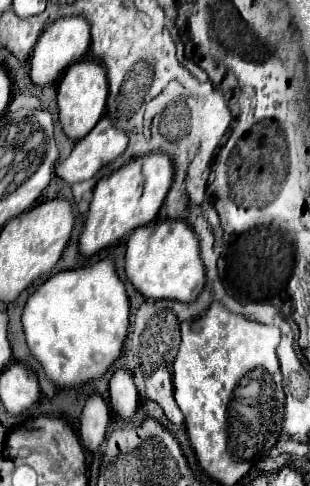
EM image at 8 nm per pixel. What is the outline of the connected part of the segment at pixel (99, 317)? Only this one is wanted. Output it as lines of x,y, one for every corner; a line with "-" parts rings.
104,257
96,265
60,271
54,277
46,279
28,297
22,313
22,325
24,325
28,349
42,363
48,379
54,381
56,385
72,387
72,385
86,383
90,379
98,379
118,359
120,347
128,333
128,317
130,317
130,305
128,305
124,283
116,275
114,259

